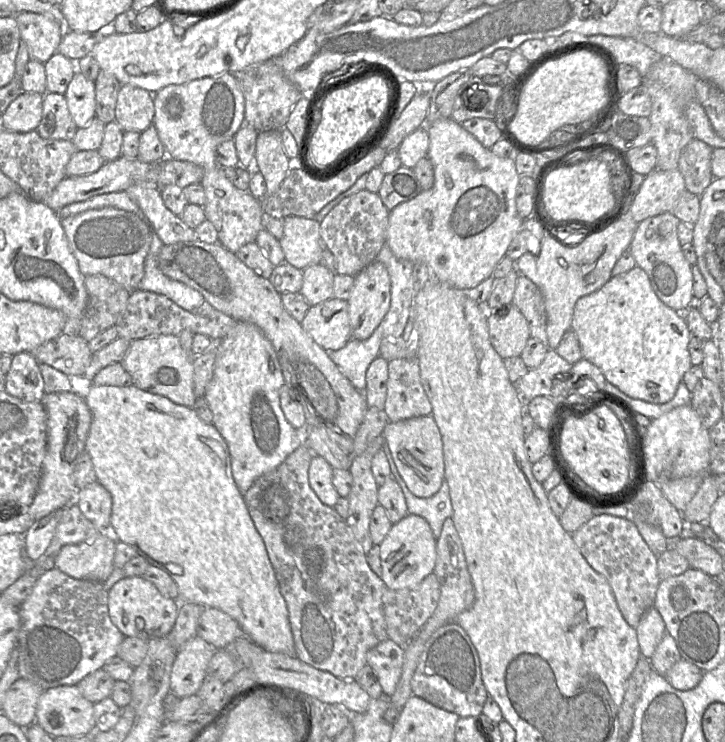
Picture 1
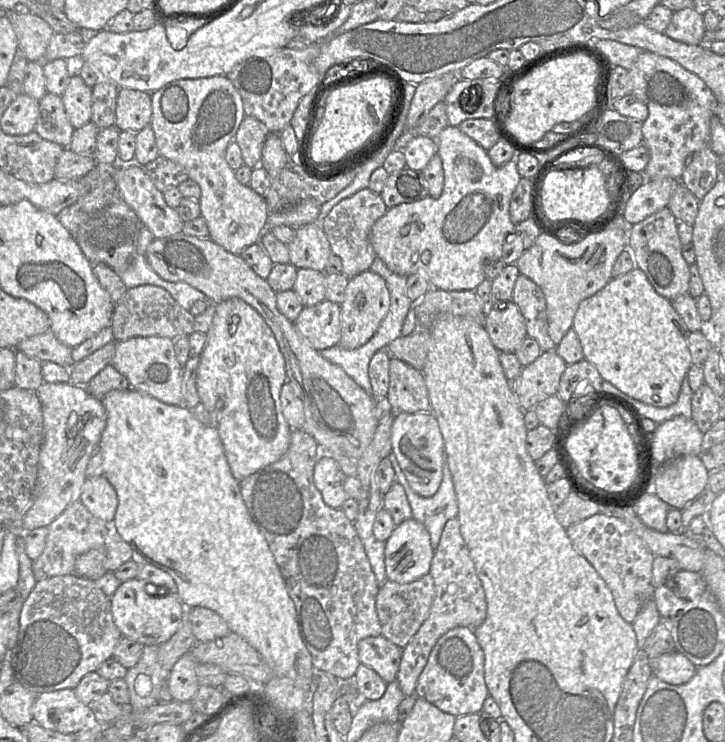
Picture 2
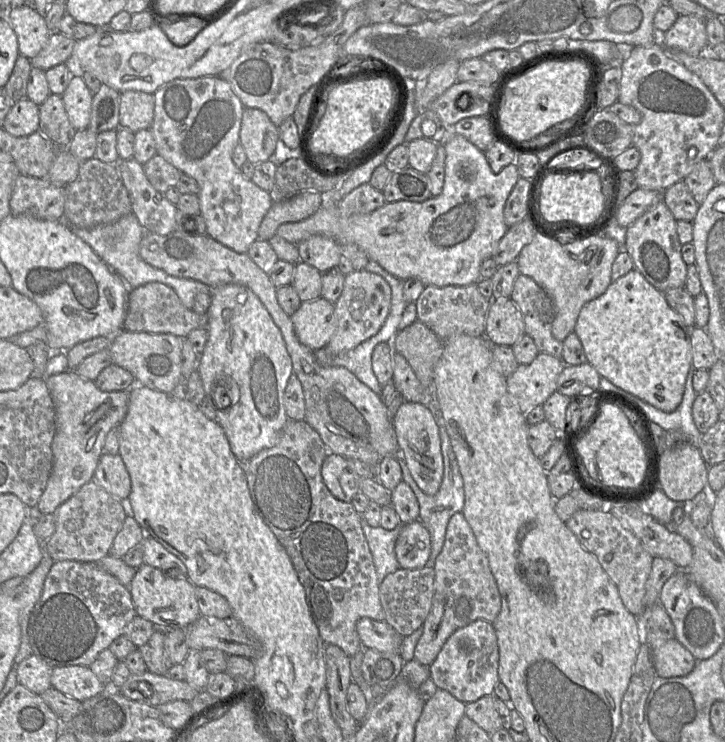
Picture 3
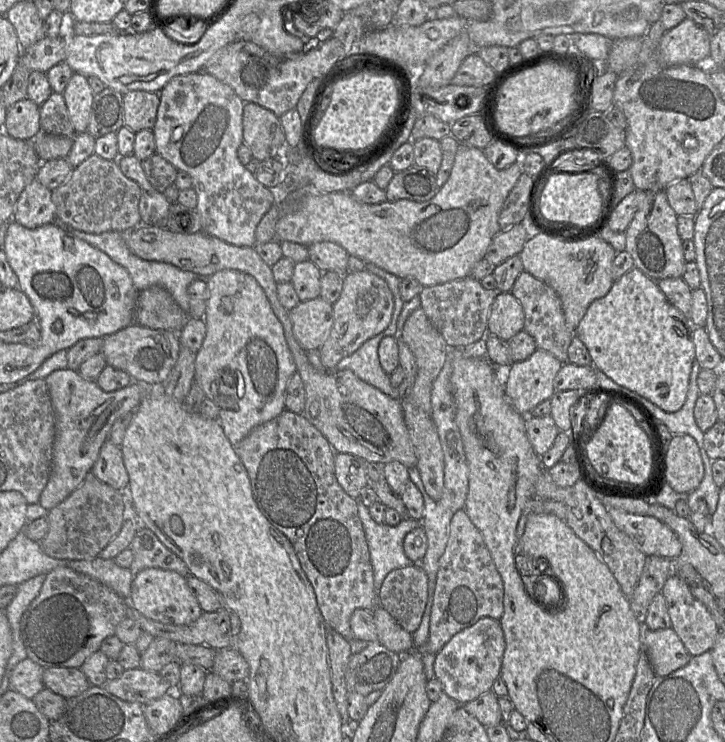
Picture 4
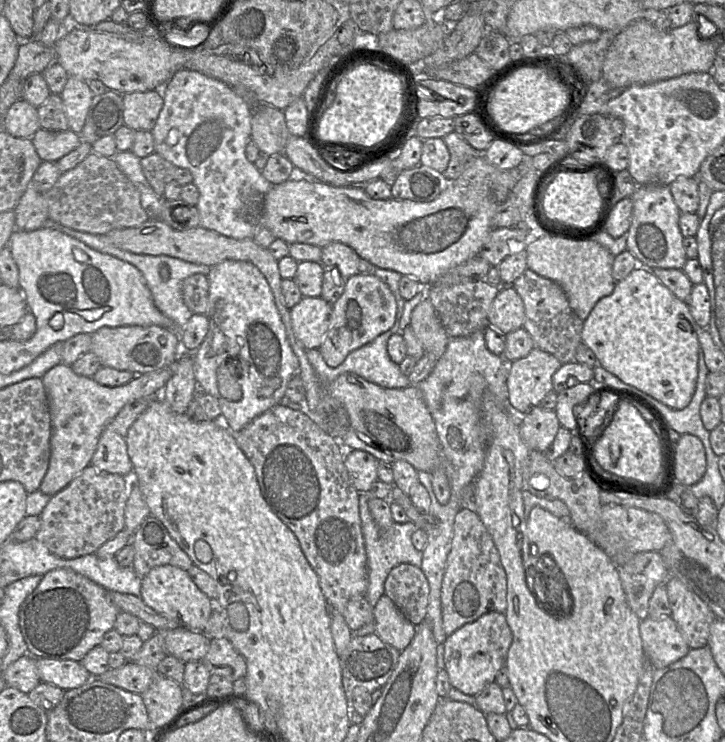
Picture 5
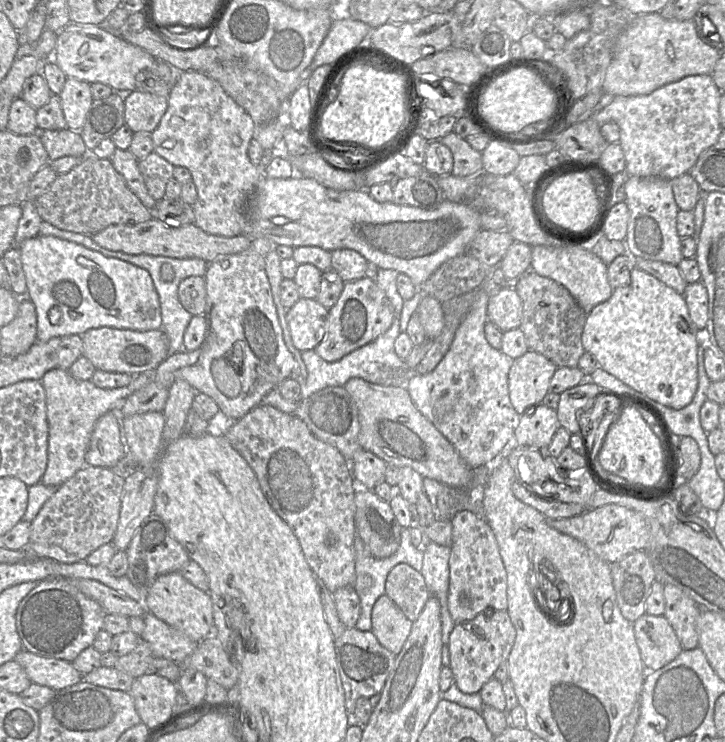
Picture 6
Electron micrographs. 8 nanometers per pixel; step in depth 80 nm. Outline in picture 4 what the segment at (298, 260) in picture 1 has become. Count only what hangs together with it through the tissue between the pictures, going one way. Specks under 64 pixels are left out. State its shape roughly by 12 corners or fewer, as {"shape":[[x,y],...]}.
{"shape":[[340,245],[308,246],[309,260],[321,272],[347,271],[349,254]]}

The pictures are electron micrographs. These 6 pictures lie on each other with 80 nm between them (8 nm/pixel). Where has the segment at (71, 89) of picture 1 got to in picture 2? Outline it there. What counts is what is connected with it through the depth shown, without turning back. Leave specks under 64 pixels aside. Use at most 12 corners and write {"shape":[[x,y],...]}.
{"shape":[[70,77],[61,95],[74,129],[91,121],[92,88]]}

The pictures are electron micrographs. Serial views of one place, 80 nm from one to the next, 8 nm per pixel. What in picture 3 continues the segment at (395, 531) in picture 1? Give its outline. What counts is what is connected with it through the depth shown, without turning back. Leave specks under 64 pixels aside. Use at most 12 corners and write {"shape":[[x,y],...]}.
{"shape":[[421,521],[401,527],[400,568],[424,568],[431,537]]}

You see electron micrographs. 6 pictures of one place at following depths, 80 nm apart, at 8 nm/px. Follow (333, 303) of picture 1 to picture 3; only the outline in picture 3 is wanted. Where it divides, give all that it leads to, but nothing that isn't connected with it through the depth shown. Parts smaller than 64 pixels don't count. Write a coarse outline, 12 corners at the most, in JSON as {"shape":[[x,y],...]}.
{"shape":[[323,296],[302,302],[291,319],[312,351],[336,329],[335,306]]}

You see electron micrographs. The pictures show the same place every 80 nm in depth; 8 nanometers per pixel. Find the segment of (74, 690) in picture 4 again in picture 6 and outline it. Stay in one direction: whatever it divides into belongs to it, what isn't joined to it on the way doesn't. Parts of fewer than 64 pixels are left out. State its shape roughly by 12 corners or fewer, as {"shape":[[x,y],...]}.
{"shape":[[24,648],[13,660],[55,691],[83,680],[66,660]]}

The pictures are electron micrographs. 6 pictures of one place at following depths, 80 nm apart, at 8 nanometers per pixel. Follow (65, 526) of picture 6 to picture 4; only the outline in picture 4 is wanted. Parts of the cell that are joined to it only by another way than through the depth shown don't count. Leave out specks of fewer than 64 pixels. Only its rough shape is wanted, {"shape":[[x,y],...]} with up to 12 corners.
{"shape":[[92,471],[49,510],[52,558],[92,560],[120,532],[122,490]]}

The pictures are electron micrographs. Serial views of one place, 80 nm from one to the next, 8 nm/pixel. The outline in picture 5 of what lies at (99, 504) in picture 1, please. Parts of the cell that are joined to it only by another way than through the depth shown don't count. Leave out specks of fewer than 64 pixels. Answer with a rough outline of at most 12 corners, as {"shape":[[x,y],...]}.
{"shape":[[103,430],[91,464],[121,476],[132,471],[125,438]]}

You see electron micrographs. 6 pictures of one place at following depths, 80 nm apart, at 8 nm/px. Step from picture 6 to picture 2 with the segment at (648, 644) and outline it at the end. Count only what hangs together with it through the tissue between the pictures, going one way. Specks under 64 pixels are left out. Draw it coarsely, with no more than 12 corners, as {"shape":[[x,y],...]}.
{"shape":[[676,650],[652,662],[653,675],[687,683],[696,669]]}

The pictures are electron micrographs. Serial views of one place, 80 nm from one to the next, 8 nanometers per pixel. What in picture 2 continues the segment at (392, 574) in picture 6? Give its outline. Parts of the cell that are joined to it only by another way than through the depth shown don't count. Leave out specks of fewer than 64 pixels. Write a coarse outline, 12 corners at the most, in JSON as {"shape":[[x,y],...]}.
{"shape":[[430,573],[386,580],[376,597],[381,635],[404,648],[427,619]]}

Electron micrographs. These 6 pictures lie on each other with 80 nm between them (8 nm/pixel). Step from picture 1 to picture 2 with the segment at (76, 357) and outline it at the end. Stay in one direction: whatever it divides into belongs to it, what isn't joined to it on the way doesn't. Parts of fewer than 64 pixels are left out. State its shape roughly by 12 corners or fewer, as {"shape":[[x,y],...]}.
{"shape":[[51,331],[29,337],[12,349],[41,363],[67,369],[72,348]]}

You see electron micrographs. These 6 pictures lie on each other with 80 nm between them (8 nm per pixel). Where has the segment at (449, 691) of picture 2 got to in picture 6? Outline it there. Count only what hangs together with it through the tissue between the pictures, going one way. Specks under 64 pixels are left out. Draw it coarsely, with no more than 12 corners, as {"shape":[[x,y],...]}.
{"shape":[[507,610],[456,624],[449,667],[459,690],[481,691],[507,661]]}

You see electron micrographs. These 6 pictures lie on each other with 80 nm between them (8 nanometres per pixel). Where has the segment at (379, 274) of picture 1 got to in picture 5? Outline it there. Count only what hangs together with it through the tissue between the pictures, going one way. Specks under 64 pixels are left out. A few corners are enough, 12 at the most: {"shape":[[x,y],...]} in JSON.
{"shape":[[375,274],[346,279],[318,348],[326,364],[389,330],[397,302]]}

